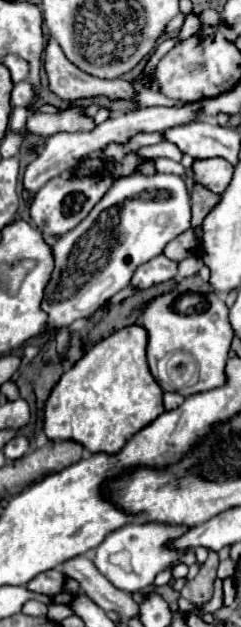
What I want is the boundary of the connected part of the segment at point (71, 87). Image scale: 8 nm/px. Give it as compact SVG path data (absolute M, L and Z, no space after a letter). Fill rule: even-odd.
M49 38L45 48L45 70L49 76L51 90L67 102L95 96L133 100L133 88L127 80L101 80L79 70L75 64L67 60L55 38Z

